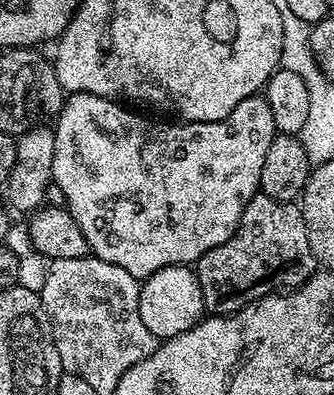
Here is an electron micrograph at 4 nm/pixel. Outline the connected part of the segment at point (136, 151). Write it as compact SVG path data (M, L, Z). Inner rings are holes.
M72 93L63 100L62 109L56 114L58 125L53 126L54 141L62 141L62 145L56 145L62 153L58 157L52 155L52 183L64 191L65 208L84 231L90 253L124 267L128 275L145 279L169 265L193 266L212 247L220 247L231 237L240 215L244 215L244 207L260 191L260 170L276 130L272 107L262 95L244 99L232 115L219 121L182 121L178 125L149 121L125 107L130 108L91 93ZM94 141L114 141L114 149L106 149L106 153L114 153L114 161L94 161L98 157Z

